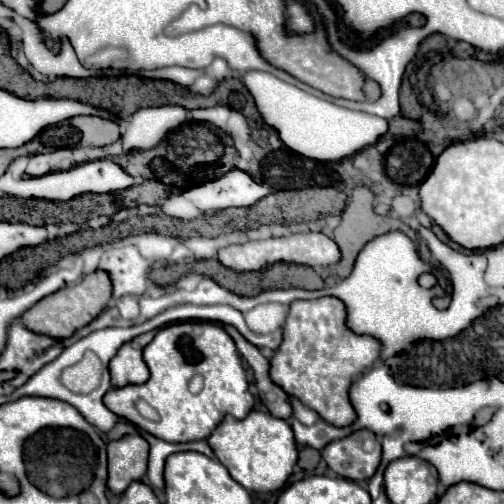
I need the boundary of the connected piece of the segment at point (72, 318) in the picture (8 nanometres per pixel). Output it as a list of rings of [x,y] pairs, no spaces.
[[[95,270],[91,274],[85,274],[83,280],[75,286],[65,286],[61,290],[57,290],[55,294],[39,300],[35,306],[31,306],[23,316],[21,322],[31,330],[31,332],[39,332],[39,334],[47,334],[53,338],[69,338],[75,330],[87,326],[97,314],[101,314],[101,310],[109,304],[111,300],[111,290],[113,290],[113,282],[109,278],[109,274],[105,270]]]

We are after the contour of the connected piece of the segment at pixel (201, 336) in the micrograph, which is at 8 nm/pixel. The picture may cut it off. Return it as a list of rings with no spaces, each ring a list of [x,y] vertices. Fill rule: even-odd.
[[[179,322],[161,328],[151,344],[143,350],[143,360],[151,370],[151,378],[141,386],[123,386],[111,388],[103,402],[117,416],[133,422],[135,426],[147,430],[153,436],[159,436],[167,442],[191,442],[205,440],[213,432],[213,428],[223,420],[225,414],[241,420],[253,408],[253,396],[249,392],[247,376],[231,336],[213,322]],[[199,354],[199,360],[195,358]],[[194,377],[203,379],[203,390],[199,394],[191,394],[189,382]],[[145,400],[153,406],[161,420],[151,422],[143,418],[135,404]]]

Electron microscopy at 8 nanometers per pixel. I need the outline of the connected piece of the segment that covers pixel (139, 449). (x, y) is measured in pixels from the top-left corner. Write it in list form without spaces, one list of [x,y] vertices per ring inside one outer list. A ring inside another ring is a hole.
[[[129,434],[107,444],[109,454],[109,490],[123,494],[135,480],[143,480],[147,472],[149,442],[141,434]]]

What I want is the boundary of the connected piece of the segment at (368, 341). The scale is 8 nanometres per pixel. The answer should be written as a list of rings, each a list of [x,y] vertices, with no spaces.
[[[339,298],[295,300],[283,326],[283,342],[271,360],[271,380],[289,396],[313,408],[329,424],[349,426],[355,420],[355,410],[347,390],[355,376],[371,368],[379,354],[381,342],[377,338],[355,334],[347,326],[345,304]]]

